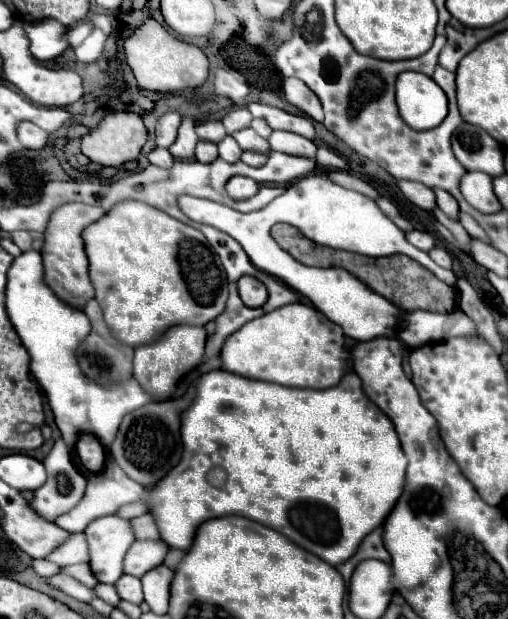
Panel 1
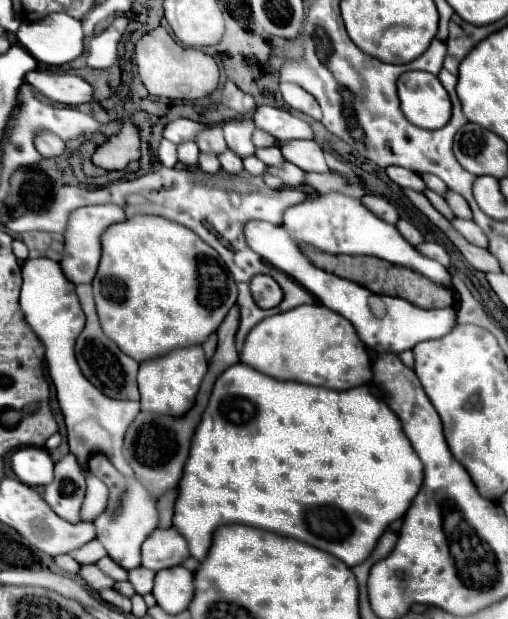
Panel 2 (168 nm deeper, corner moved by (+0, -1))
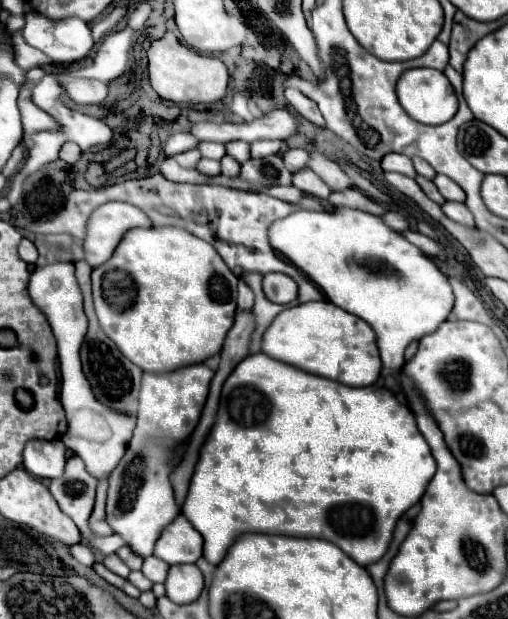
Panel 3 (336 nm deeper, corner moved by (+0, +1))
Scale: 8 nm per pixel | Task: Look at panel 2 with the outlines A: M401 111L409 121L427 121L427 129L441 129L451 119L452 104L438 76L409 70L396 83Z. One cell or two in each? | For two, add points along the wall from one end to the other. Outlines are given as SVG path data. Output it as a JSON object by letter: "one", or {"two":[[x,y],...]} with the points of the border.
{"A":"one"}

